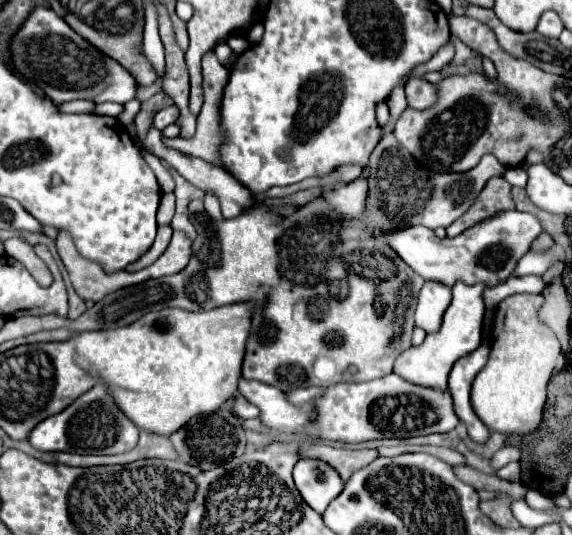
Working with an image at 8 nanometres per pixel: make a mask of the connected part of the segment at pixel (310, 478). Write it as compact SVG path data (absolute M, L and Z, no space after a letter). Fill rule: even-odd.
M306 458L298 460L294 466L294 484L304 502L320 514L344 488L336 470L332 470L326 462Z

